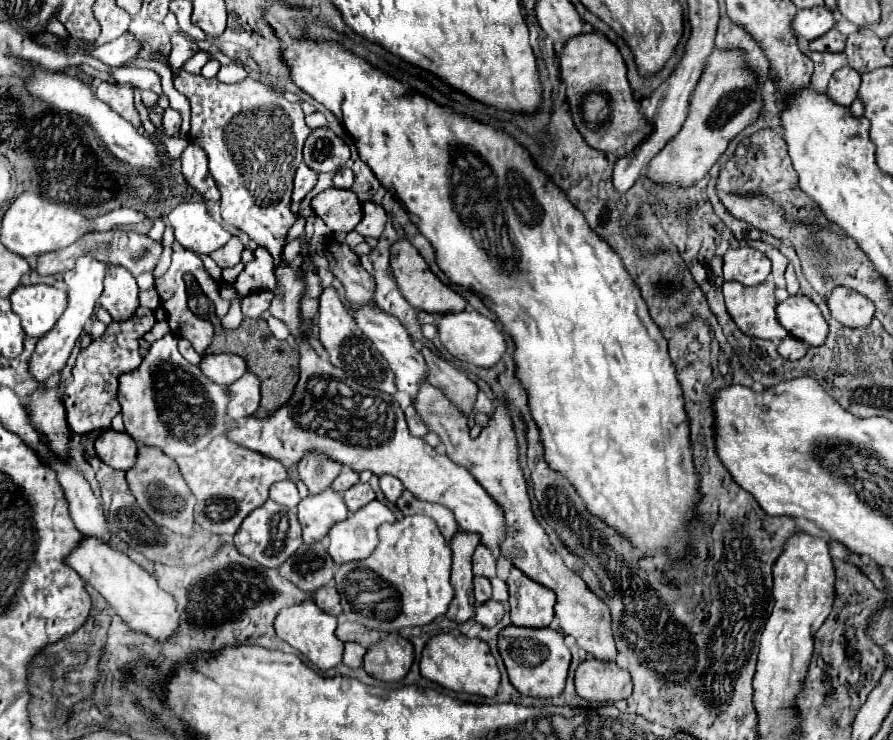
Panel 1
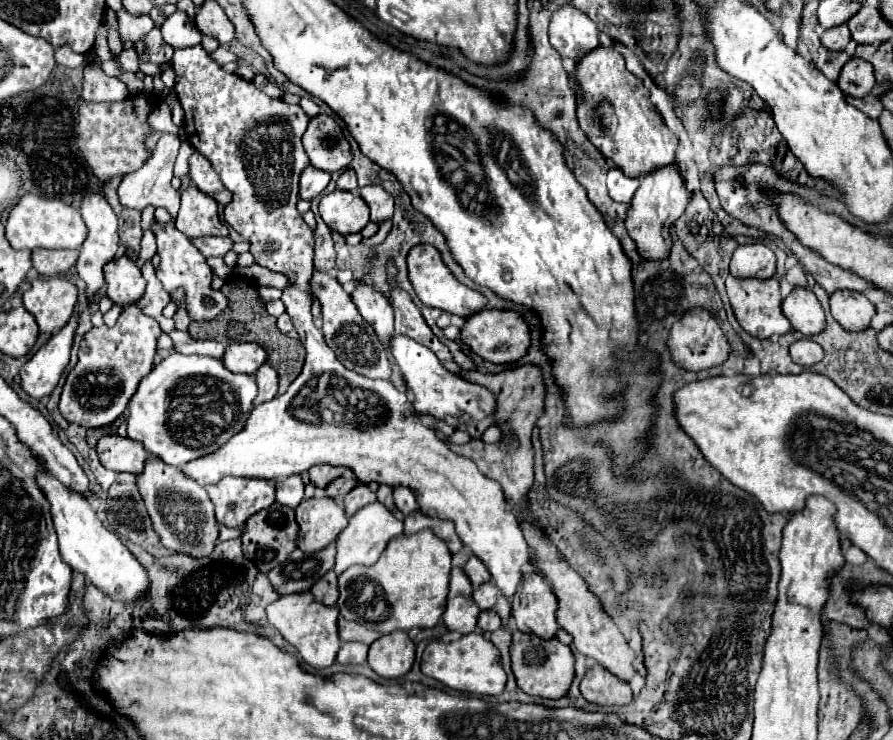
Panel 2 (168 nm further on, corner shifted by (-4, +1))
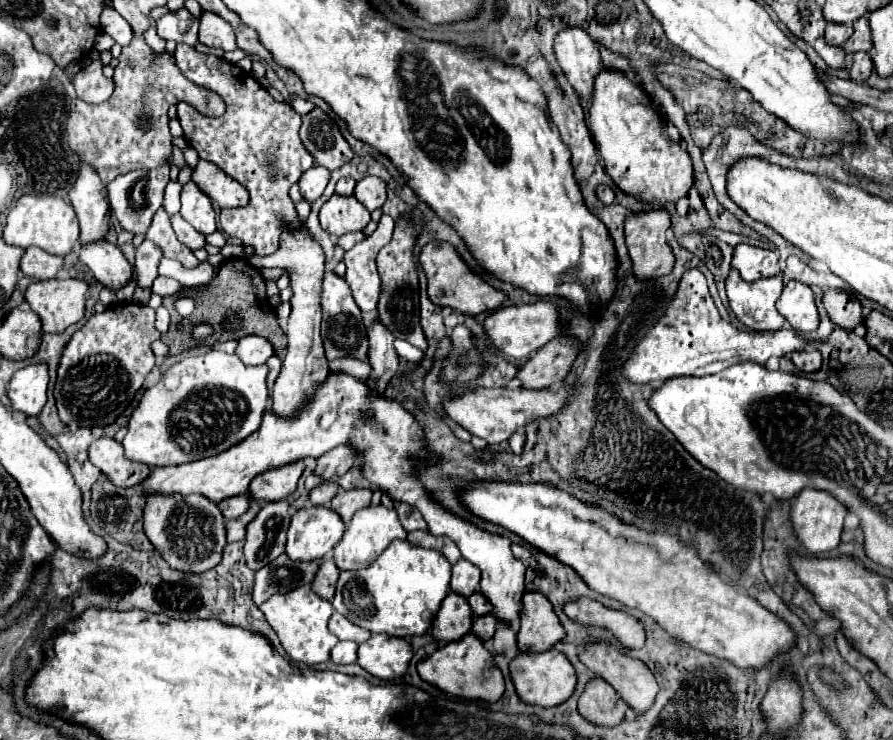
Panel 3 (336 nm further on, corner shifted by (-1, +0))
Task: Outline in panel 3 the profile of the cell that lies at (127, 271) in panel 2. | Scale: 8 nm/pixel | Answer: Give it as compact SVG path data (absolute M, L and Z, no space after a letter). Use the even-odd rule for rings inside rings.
M108 240L82 246L80 260L90 268L94 278L110 290L120 290L132 282L132 264L124 258L120 248Z

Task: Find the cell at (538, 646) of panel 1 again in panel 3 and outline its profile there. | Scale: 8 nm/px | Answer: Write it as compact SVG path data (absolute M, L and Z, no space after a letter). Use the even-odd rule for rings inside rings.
M546 650L546 652L518 652L518 656L510 662L510 678L516 686L518 696L526 704L536 704L536 706L558 706L566 702L574 688L576 688L576 672L574 666L568 662L568 658L558 652L558 650Z

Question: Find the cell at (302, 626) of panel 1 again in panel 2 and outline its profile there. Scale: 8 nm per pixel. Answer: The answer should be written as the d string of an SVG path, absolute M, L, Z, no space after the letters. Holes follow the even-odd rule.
M311 591L283 595L267 607L267 619L271 625L279 629L279 633L299 651L305 663L315 669L323 669L335 663L339 651L339 635L337 635L337 607L325 607L317 603Z

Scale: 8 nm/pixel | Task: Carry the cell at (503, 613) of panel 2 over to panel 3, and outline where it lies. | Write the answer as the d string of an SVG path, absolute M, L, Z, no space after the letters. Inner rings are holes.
M500 622L494 634L494 650L502 652L506 658L514 658L518 654L518 646L516 646L516 632L508 622Z

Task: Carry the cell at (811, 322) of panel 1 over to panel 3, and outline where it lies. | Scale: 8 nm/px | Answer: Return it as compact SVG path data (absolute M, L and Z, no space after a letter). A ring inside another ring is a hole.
M788 282L776 308L796 332L810 334L818 328L818 310L812 290L802 282Z

